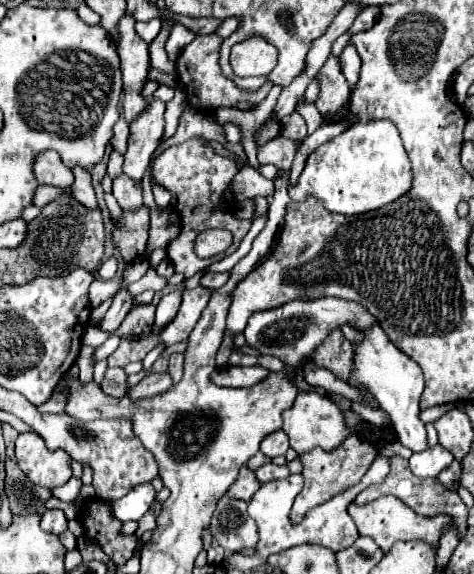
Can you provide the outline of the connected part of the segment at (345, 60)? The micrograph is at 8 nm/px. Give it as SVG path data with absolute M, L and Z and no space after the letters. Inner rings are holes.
M348 41L348 45L344 47L340 59L342 59L342 71L344 71L350 87L354 87L354 81L358 81L360 57L358 57L358 51L356 51L356 47L352 45L352 41Z

